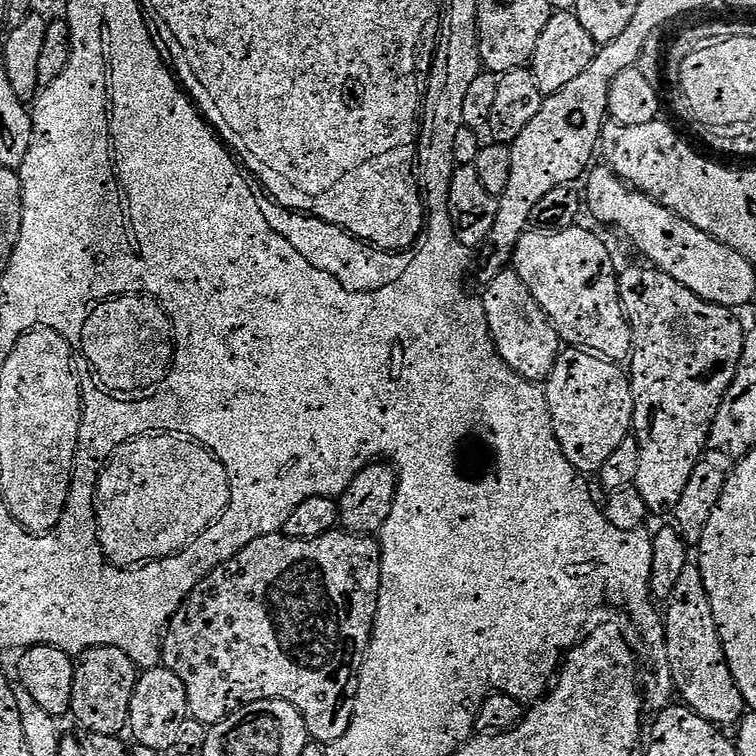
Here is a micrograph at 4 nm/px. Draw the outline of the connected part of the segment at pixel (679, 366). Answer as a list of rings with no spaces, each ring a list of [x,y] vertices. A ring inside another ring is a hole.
[[[643,266],[644,268],[628,268],[623,273],[622,271],[619,273],[618,276],[618,287],[620,289],[620,304],[624,307],[624,315],[628,318],[628,324],[632,327],[632,351],[630,353],[630,365],[632,364],[632,372],[631,375],[633,377],[636,376],[644,376],[644,380],[635,380],[631,381],[632,385],[632,399],[635,400],[654,400],[654,406],[658,408],[658,412],[668,412],[668,414],[664,414],[662,418],[668,418],[668,505],[672,506],[675,505],[676,501],[680,499],[680,493],[684,491],[684,483],[688,480],[689,474],[691,474],[694,465],[697,463],[698,457],[696,455],[700,452],[700,447],[704,444],[704,439],[707,438],[708,432],[710,436],[710,429],[713,427],[714,424],[714,417],[716,415],[716,410],[720,406],[720,400],[724,396],[724,391],[728,389],[732,385],[732,379],[736,377],[736,368],[740,364],[740,354],[744,349],[744,338],[746,335],[745,329],[742,327],[740,329],[740,324],[738,321],[735,320],[733,313],[729,311],[729,309],[723,308],[722,306],[718,306],[717,304],[707,304],[702,298],[698,298],[692,293],[690,290],[686,290],[684,286],[679,284],[678,282],[674,282],[674,278],[670,278],[670,274],[666,274],[665,272],[660,272],[657,268],[651,266]]]

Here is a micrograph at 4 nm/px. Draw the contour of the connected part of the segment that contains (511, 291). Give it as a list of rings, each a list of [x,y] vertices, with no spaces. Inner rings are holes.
[[[500,272],[488,284],[482,299],[484,323],[494,345],[494,351],[517,376],[533,382],[547,377],[552,371],[554,352],[544,345],[544,340],[557,339],[557,334],[544,317],[544,312],[537,307],[516,272]]]

